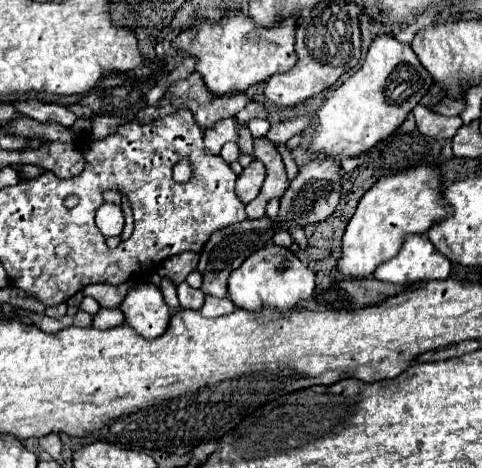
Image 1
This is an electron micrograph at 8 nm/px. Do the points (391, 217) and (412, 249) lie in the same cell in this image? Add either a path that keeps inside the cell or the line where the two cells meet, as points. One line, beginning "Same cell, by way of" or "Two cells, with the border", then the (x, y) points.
Two cells, with the border (373, 276), (374, 271), (382, 263), (389, 261), (400, 252), (404, 241), (410, 235), (427, 234)

